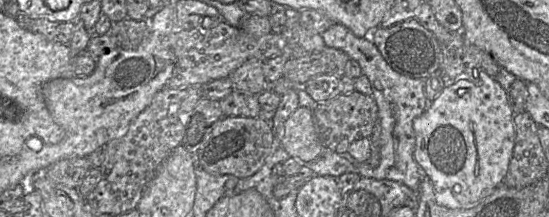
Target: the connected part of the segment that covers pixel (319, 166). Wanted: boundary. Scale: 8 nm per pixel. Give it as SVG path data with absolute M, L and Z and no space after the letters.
M333 23L325 32L321 33L321 35L326 47L342 50L349 56L349 58L356 60L361 67L362 73L370 81L372 96L378 106L378 120L381 125L381 135L379 138L381 160L378 166L371 167L369 159L367 162L359 163L347 151L337 154L324 148L314 161L303 165L308 165L314 174L319 176L329 175L338 178L344 173L358 173L361 177L369 177L376 180L388 179L398 181L413 190L419 190L420 183L423 180L423 172L414 159L416 137L413 129L413 121L426 110L430 103L425 94L426 79L411 78L396 72L386 62L373 42L366 40L364 37L357 37L350 29L342 24Z

